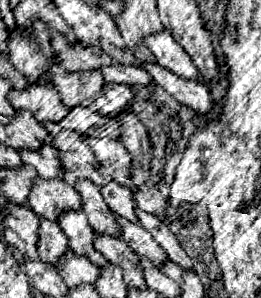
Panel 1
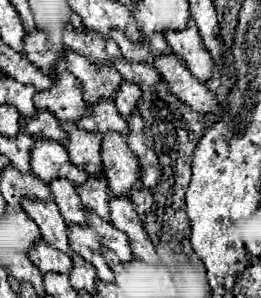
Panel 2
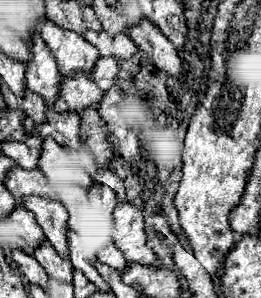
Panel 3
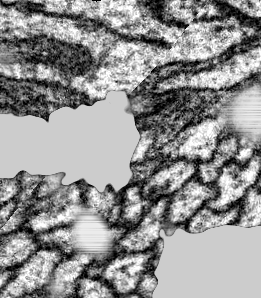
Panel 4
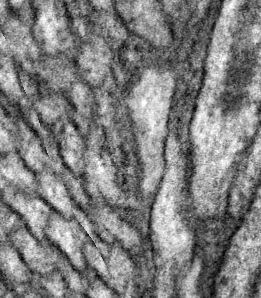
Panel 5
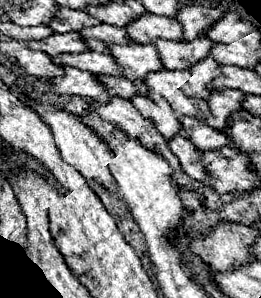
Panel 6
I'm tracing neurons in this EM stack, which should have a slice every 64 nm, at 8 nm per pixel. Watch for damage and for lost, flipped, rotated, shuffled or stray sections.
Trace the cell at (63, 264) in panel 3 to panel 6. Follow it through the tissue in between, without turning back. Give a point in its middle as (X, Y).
(143, 29)

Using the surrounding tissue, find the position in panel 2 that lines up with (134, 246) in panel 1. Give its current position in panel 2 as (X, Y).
(112, 247)

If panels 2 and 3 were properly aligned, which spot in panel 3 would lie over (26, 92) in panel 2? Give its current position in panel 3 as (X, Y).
(20, 76)

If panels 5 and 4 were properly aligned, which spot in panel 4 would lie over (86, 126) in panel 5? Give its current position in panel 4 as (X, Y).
(141, 173)

